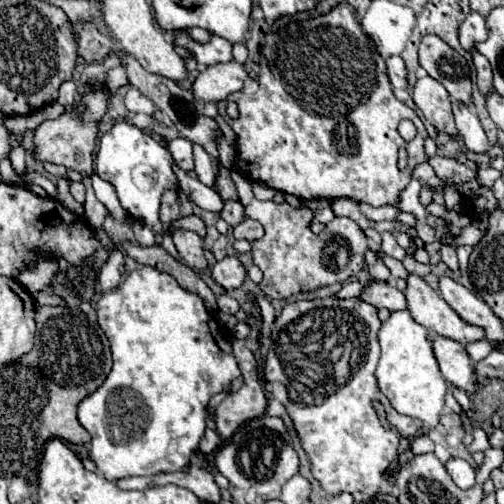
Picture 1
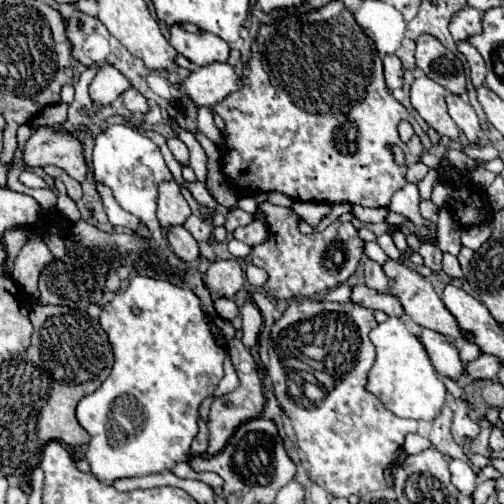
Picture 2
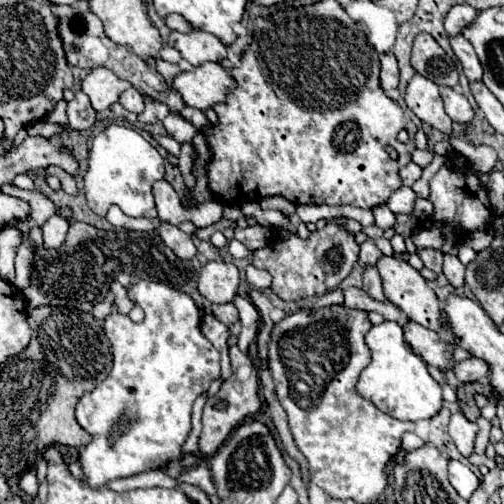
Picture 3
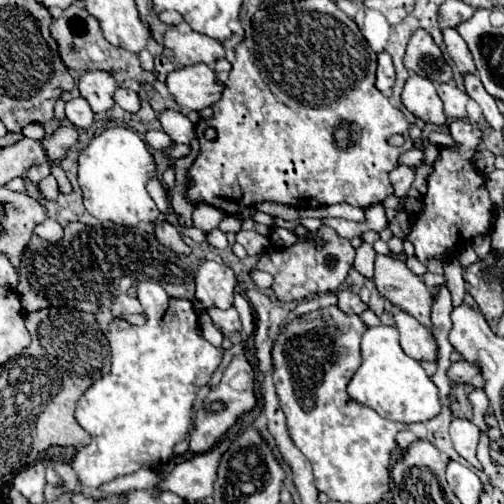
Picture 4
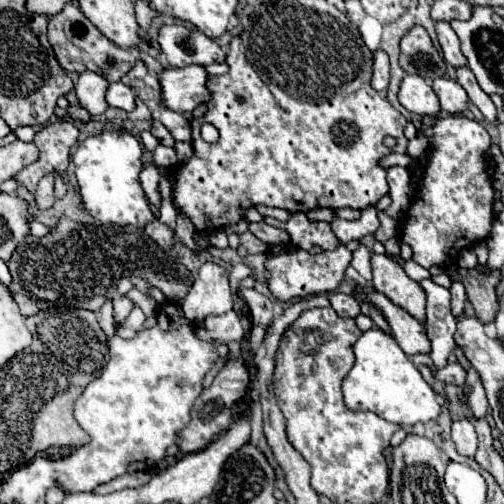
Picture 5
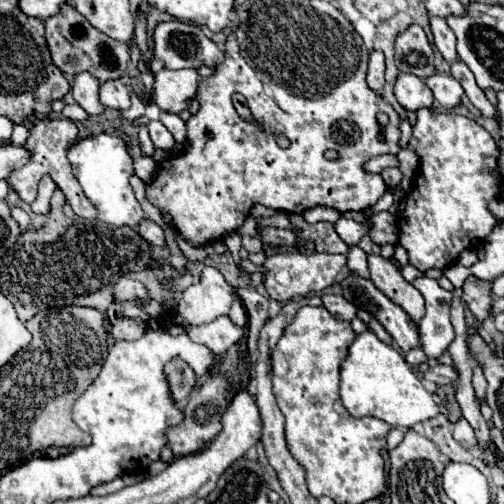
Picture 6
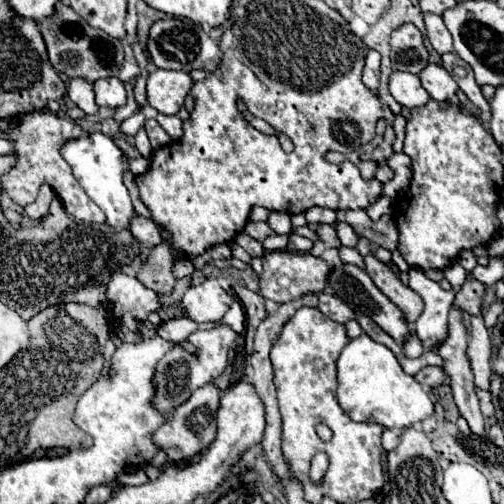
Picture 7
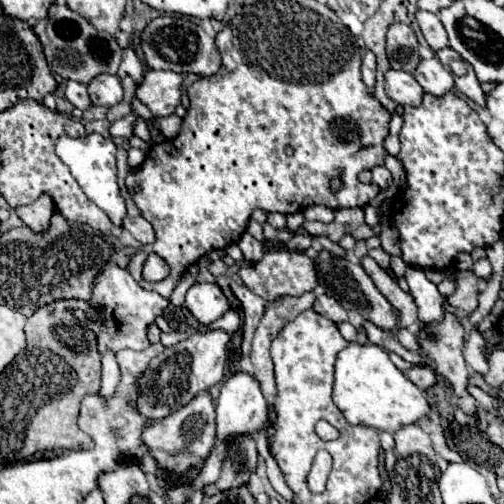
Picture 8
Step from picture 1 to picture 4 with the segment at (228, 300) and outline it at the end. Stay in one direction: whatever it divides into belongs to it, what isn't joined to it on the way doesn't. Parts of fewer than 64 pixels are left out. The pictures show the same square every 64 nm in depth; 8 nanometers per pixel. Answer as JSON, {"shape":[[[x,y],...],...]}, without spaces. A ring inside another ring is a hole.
{"shape":[[[234,306],[226,308],[226,310],[220,310],[220,308],[208,308],[208,314],[212,318],[212,322],[228,336],[236,330],[242,330],[240,326],[240,320],[238,320],[238,312]]]}

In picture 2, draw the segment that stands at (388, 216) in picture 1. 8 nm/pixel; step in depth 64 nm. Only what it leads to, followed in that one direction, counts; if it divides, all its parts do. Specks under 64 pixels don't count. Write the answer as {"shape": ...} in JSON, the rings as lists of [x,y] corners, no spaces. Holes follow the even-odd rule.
{"shape":[[[354,206],[352,210],[352,214],[362,222],[384,222],[388,212],[390,212],[388,208],[364,208],[364,206]]]}

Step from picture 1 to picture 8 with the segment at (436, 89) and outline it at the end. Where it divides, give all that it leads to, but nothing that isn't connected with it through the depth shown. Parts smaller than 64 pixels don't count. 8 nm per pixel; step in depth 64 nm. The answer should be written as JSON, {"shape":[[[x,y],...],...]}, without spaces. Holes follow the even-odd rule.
{"shape":[[[388,70],[384,74],[386,78],[386,94],[402,104],[402,106],[420,106],[424,90],[422,86],[414,80],[412,74],[408,72],[398,72],[398,70]]]}

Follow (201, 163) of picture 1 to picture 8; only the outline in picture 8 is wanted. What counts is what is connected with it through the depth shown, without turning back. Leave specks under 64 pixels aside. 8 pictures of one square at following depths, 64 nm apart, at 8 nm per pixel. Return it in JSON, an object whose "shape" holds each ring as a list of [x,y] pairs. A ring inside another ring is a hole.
{"shape":[[[172,114],[172,116],[166,116],[166,118],[158,118],[156,122],[158,122],[160,130],[164,132],[164,136],[166,136],[168,140],[172,140],[172,138],[178,136],[178,132],[180,132],[180,124],[182,124],[180,116]]]}

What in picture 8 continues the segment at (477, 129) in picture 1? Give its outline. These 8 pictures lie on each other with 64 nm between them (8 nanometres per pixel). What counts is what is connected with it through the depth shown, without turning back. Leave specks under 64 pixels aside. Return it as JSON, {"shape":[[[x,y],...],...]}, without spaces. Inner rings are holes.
{"shape":[[[436,56],[430,60],[422,60],[414,72],[414,78],[424,88],[424,92],[438,98],[454,88],[454,76],[440,64]]]}

